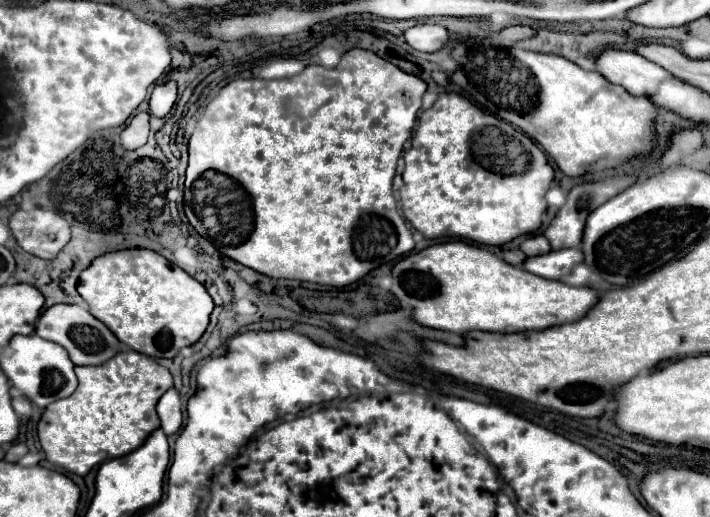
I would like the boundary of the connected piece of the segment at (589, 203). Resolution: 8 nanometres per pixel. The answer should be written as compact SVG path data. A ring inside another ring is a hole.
M628 174L628 176L612 176L606 180L598 180L598 182L584 182L584 184L576 184L570 192L568 192L568 200L566 204L560 208L560 212L556 214L556 218L552 220L552 224L546 228L546 236L552 244L554 250L560 248L580 248L582 244L582 234L584 234L584 224L586 218L592 210L596 210L600 204L604 204L606 200L610 200L612 196L616 196L618 192L626 190L628 186L632 186L636 182L636 176Z

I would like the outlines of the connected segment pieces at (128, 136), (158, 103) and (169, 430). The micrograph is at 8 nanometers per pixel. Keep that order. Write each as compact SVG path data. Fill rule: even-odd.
M138 112L128 126L122 130L120 138L122 138L122 146L128 150L136 150L140 146L146 144L148 140L148 132L150 132L150 114L148 112Z
M164 82L164 84L158 84L150 96L150 114L152 116L166 116L170 112L170 108L174 106L176 102L176 96L178 96L178 84L176 82Z
M170 388L164 392L164 396L160 398L158 406L156 406L156 412L160 416L160 422L162 422L162 430L170 436L170 434L176 434L182 426L182 404L180 404L180 394Z

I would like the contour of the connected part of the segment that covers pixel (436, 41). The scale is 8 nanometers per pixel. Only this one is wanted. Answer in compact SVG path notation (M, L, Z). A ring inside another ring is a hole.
M418 24L418 26L408 28L404 32L404 40L414 50L436 52L446 44L448 32L442 26L436 26L436 24Z

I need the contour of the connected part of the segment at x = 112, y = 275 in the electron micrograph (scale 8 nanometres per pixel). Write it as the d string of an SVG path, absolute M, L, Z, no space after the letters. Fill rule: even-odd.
M144 248L116 250L94 258L94 262L80 274L78 292L88 302L90 314L104 322L120 342L152 358L174 358L178 350L198 342L214 310L214 302L204 284L194 280L182 268L170 264L164 256Z

